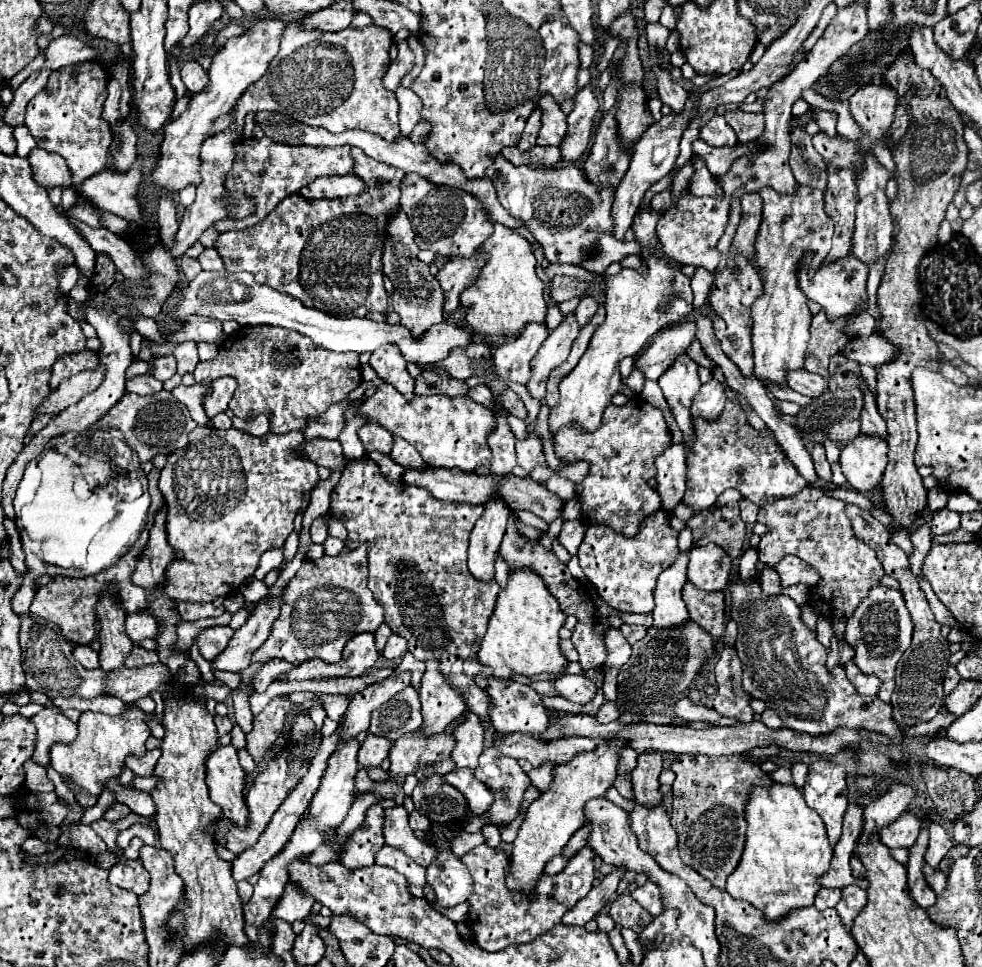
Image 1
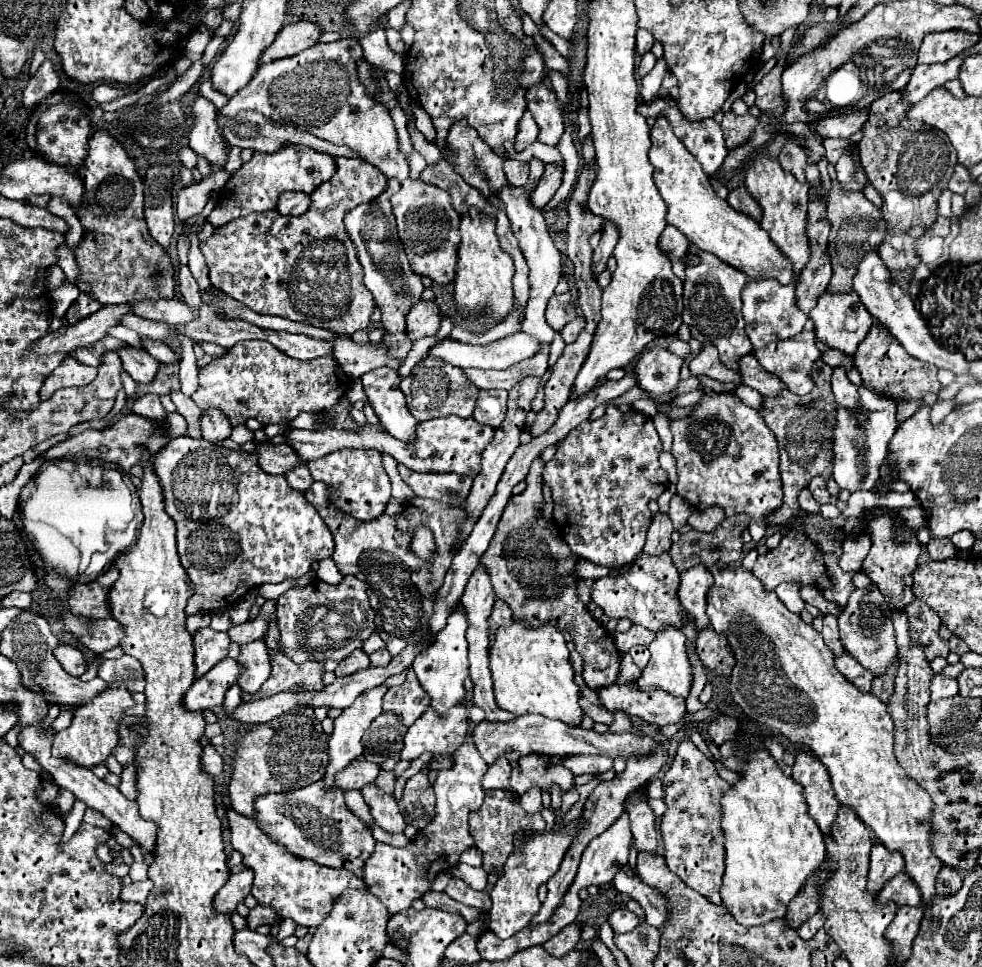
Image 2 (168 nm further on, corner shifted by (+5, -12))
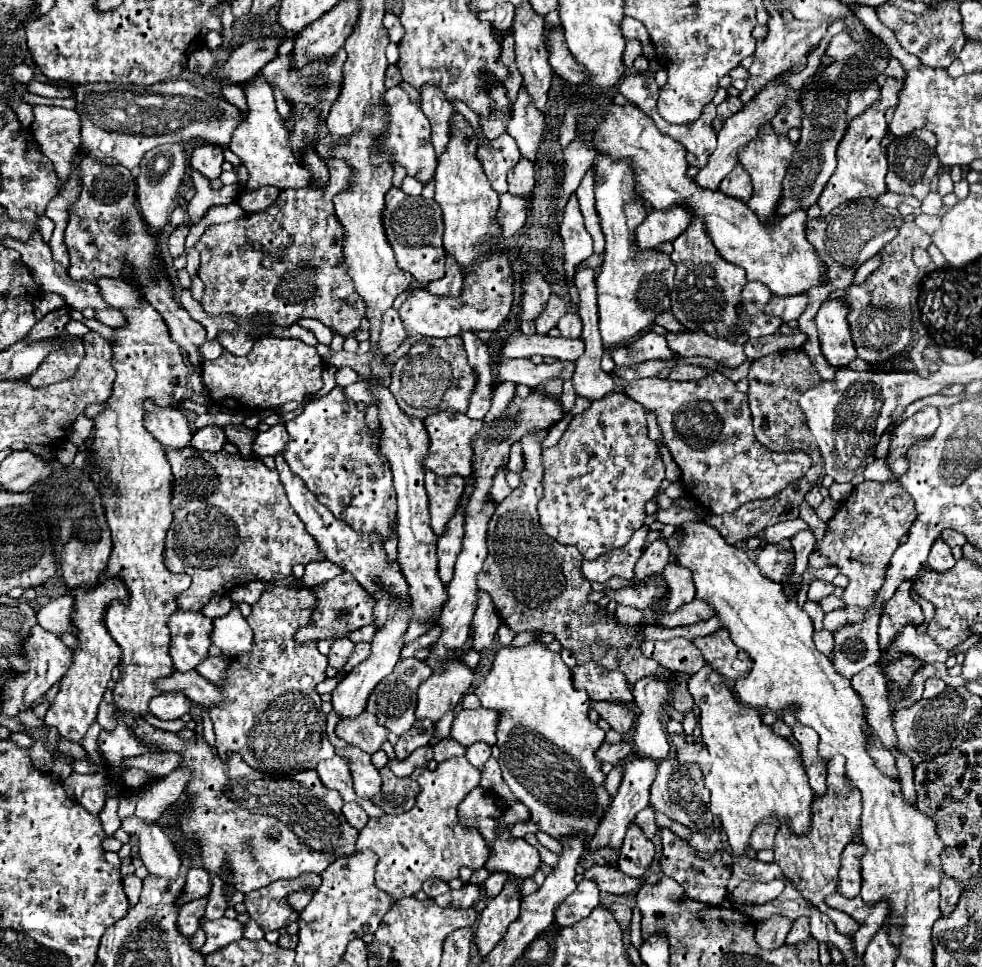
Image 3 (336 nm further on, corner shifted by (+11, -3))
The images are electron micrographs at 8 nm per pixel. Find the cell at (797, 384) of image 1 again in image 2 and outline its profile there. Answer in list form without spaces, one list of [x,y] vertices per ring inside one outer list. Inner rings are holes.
[[[752,353],[742,357],[740,375],[744,379],[744,385],[760,391],[762,397],[766,397],[766,399],[768,397],[780,397],[780,393],[786,389],[784,381],[780,381],[778,375],[768,373]]]

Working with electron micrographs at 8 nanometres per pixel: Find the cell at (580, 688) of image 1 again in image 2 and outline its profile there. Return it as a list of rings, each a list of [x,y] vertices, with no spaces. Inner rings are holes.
[[[580,697],[580,707],[582,707],[582,711],[584,711],[584,715],[588,715],[592,721],[598,721],[598,723],[612,723],[612,713],[610,711],[606,711],[606,709],[602,709],[602,707],[596,707],[596,705],[592,705],[586,697]]]

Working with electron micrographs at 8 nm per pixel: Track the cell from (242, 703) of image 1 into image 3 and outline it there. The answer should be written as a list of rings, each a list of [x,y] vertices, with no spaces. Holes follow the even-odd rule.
[[[208,656],[200,666],[196,666],[196,670],[204,676],[204,678],[208,678],[212,684],[220,684],[222,682],[222,678],[224,678],[224,670],[228,668],[228,660],[224,658],[224,656]]]

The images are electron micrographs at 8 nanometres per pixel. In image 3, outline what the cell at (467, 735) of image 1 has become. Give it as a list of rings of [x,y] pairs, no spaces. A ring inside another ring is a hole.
[[[454,756],[438,764],[432,772],[428,768],[416,768],[410,778],[420,784],[414,808],[400,816],[384,814],[380,818],[370,818],[356,842],[356,848],[370,848],[380,856],[376,866],[376,886],[390,892],[396,900],[416,894],[426,880],[438,878],[450,882],[458,878],[462,866],[476,872],[484,868],[488,860],[484,838],[476,828],[462,824],[458,818],[458,806],[464,796],[478,786],[480,770],[472,768],[464,756]]]

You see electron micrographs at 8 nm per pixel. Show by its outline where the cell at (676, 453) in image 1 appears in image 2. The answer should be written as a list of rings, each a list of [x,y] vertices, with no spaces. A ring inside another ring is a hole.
[[[662,511],[654,513],[650,529],[648,529],[648,539],[646,539],[644,551],[654,555],[654,553],[662,553],[662,551],[670,549],[672,531],[674,531],[674,525],[672,525],[672,519],[668,517],[668,513],[662,513]]]

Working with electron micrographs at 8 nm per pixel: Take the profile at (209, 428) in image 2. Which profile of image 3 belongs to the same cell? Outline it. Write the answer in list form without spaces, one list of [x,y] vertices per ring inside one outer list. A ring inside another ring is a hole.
[[[206,426],[206,428],[200,428],[194,436],[192,436],[192,442],[190,446],[194,450],[200,450],[200,452],[220,452],[224,448],[226,440],[224,440],[224,432],[220,432],[218,426]]]

